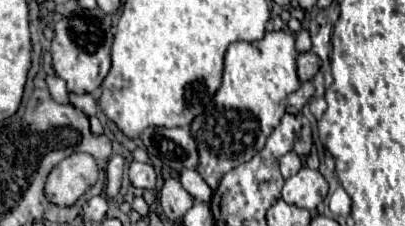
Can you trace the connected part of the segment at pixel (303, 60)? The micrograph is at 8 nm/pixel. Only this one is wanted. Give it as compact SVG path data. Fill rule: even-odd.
M305 52L305 54L299 54L297 58L297 72L299 72L299 80L301 82L307 82L311 80L317 72L319 72L319 56L313 54L313 52Z

